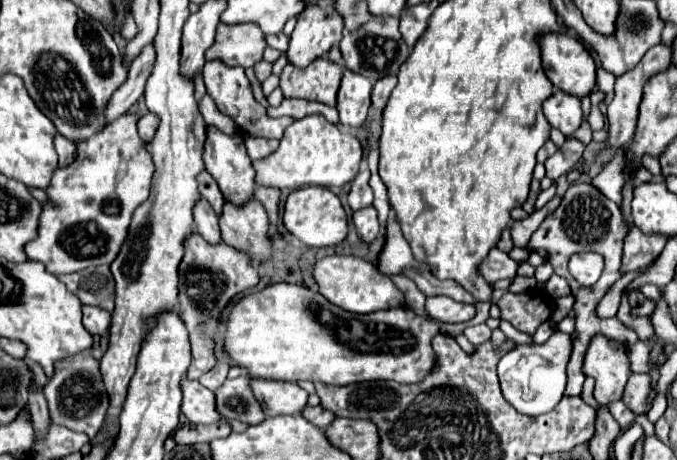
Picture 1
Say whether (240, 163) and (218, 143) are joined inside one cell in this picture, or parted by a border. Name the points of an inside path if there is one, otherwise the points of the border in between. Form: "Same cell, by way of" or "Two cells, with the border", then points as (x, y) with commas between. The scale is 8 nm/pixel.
Same cell, by way of (230, 154)

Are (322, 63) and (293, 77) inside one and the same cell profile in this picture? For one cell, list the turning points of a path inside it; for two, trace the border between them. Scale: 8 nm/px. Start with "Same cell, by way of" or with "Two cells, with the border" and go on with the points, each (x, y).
Same cell, by way of (310, 75)

